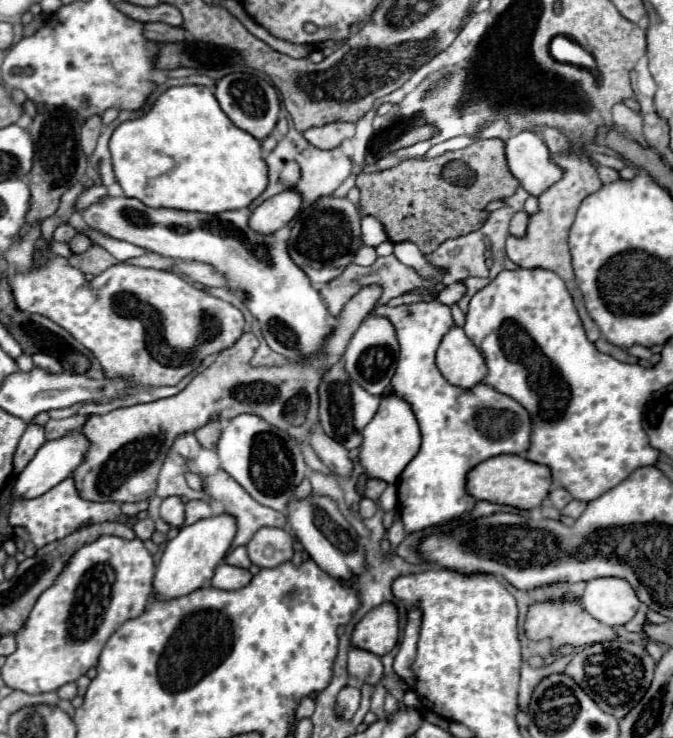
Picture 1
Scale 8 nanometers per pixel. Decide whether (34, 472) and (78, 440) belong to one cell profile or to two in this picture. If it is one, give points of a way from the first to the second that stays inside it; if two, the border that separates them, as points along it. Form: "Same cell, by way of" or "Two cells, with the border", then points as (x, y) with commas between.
Same cell, by way of (61, 454)

